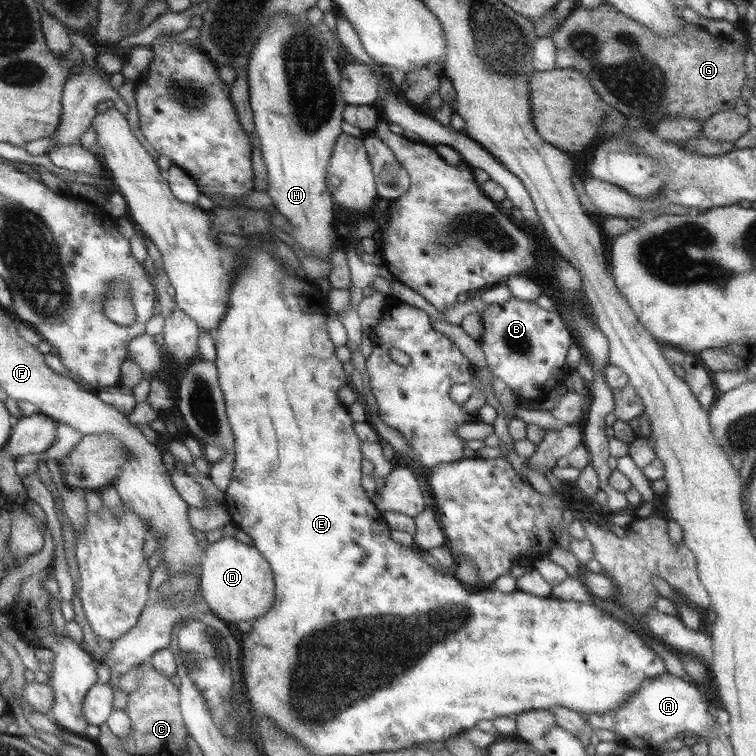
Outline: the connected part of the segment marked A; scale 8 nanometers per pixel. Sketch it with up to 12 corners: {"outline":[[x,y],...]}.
{"outline":[[648,678],[605,713],[581,714],[626,747],[707,738],[707,695],[687,678]]}

